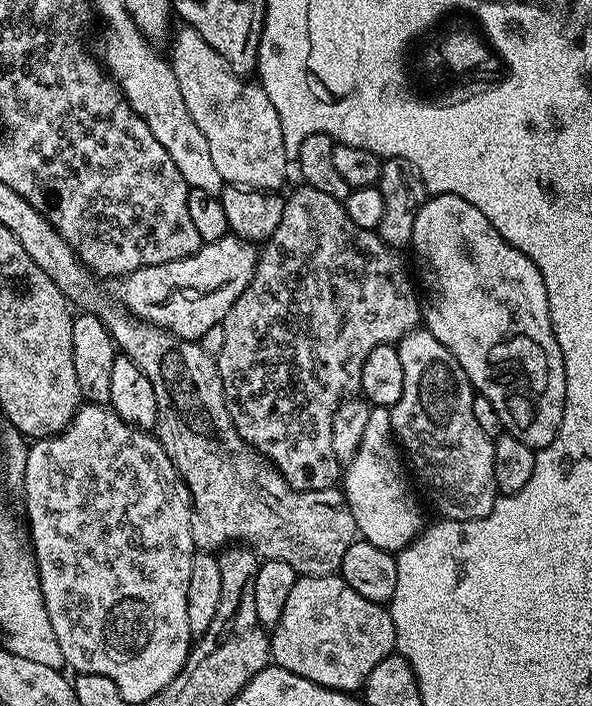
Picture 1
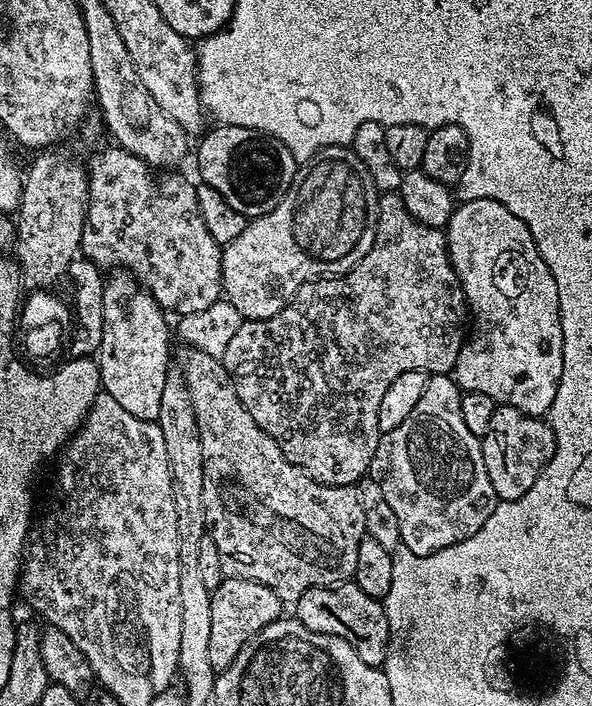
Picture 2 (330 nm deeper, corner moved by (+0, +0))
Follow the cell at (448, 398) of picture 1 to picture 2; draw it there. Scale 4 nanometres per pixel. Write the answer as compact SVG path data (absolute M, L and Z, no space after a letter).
M429 375L426 390L422 398L418 398L418 406L410 410L410 418L406 418L402 426L381 435L378 450L374 450L374 458L368 467L368 476L382 486L386 503L398 517L401 545L419 556L429 556L470 538L470 534L478 534L486 518L494 514L498 503L490 474L486 474L486 462L480 449L481 437L470 434L466 422L462 422L461 395L462 389L451 375Z

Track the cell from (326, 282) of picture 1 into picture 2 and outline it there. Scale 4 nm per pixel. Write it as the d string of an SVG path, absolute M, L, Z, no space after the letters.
M386 192L380 196L378 202L378 222L376 223L376 237L374 238L374 246L366 254L366 258L362 258L354 267L352 267L345 276L330 276L322 280L311 280L308 284L303 284L294 294L294 298L282 310L278 310L278 314L274 314L265 320L245 320L242 326L238 326L238 334L234 334L234 339L230 341L230 346L226 346L226 354L222 357L224 368L232 376L234 382L234 390L238 390L238 398L242 402L242 406L246 406L246 410L250 410L250 418L254 418L254 422L258 422L258 426L262 430L266 430L266 434L270 434L270 438L274 438L274 442L278 442L278 446L282 450L282 454L290 463L296 464L310 478L317 480L319 484L333 484L339 488L347 488L355 485L357 482L368 476L368 467L374 458L374 450L378 450L378 442L382 435L378 426L378 406L382 406L382 398L386 395L386 389L390 386L390 382L394 382L394 378L398 378L398 374L406 374L410 370L418 370L419 372L427 372L429 374L448 374L455 369L456 359L460 353L460 348L466 339L466 321L469 319L468 301L464 299L464 291L460 285L458 274L452 268L452 260L448 257L448 238L441 229L431 228L430 226L422 226L422 222L418 222L414 218L410 218L410 212L406 210L406 206L402 206L402 198L399 192Z

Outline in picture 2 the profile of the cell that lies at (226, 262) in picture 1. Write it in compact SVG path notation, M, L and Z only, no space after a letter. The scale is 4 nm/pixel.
M335 144L329 148L323 148L320 152L315 152L311 158L303 161L297 167L296 179L293 180L290 190L282 198L282 202L278 202L278 206L274 206L274 210L270 210L270 214L262 214L249 219L246 230L242 230L242 234L238 234L238 238L234 238L234 242L223 245L222 282L220 283L223 299L230 301L238 309L238 314L242 314L245 320L265 320L274 314L278 314L278 310L285 308L303 284L308 284L311 280L322 280L330 276L345 276L356 263L362 258L366 258L366 254L374 246L379 201L380 196L372 184L370 174L366 174L366 166L362 166L361 160L358 159L358 154L354 154L351 147Z

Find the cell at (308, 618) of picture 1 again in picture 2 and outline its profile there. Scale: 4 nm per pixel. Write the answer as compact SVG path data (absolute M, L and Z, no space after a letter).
M345 582L326 588L311 588L302 593L294 602L295 619L302 626L318 634L330 634L342 638L354 646L358 658L375 668L383 665L388 649L388 619L381 601L362 594L355 582Z

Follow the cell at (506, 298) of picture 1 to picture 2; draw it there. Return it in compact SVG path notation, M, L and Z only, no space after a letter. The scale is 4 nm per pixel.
M478 198L457 203L452 209L452 217L446 229L448 238L448 257L452 260L452 268L458 274L460 285L464 291L464 299L468 301L468 310L471 316L470 331L467 333L464 344L456 359L454 379L464 392L487 394L494 398L499 406L514 406L514 410L522 410L531 416L547 417L550 406L554 402L554 394L558 394L558 382L562 378L562 322L560 321L560 307L558 306L558 286L554 286L554 274L542 262L542 254L538 254L538 246L532 241L530 230L522 222L522 218L514 218L502 202L494 202L490 198Z

